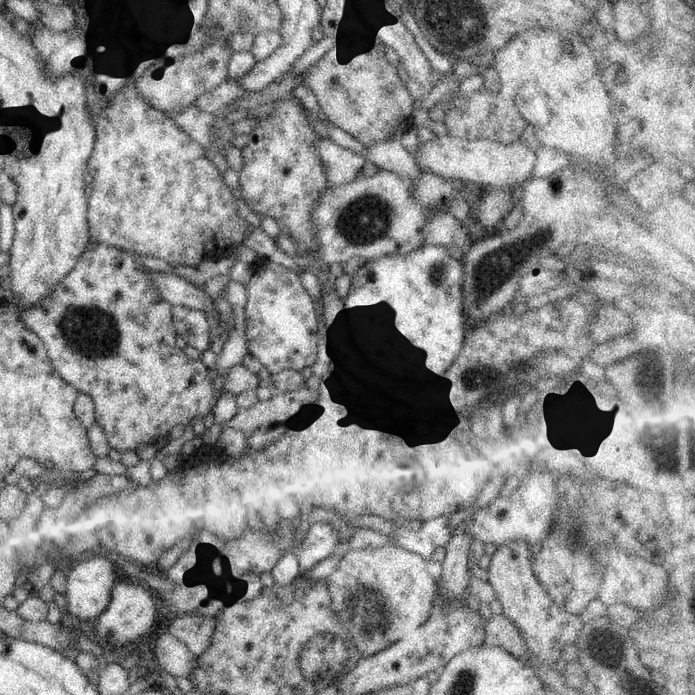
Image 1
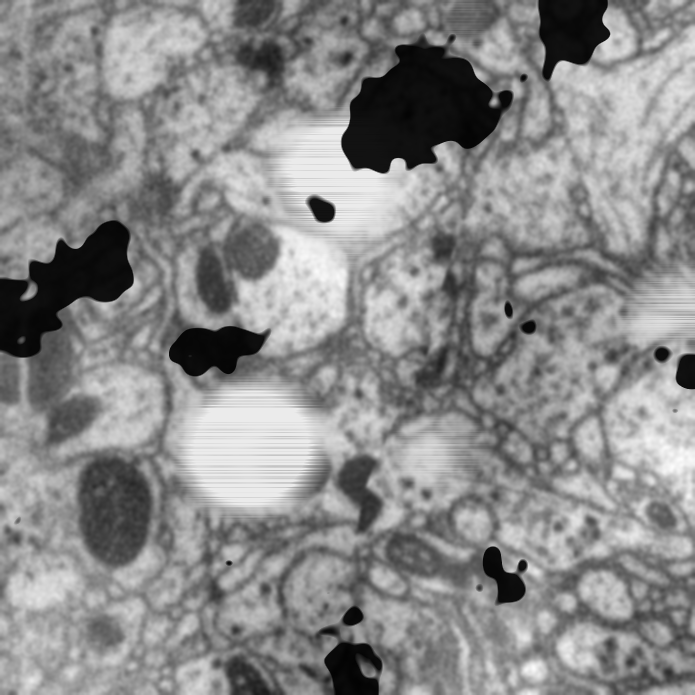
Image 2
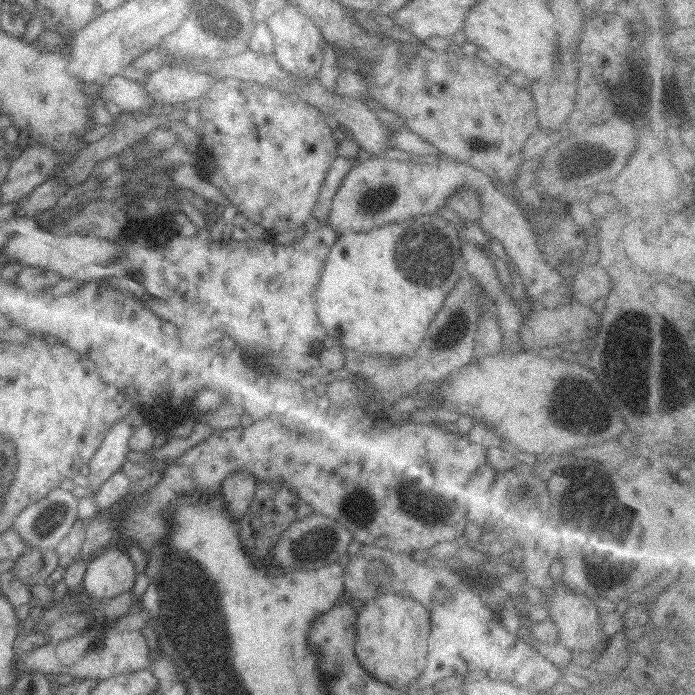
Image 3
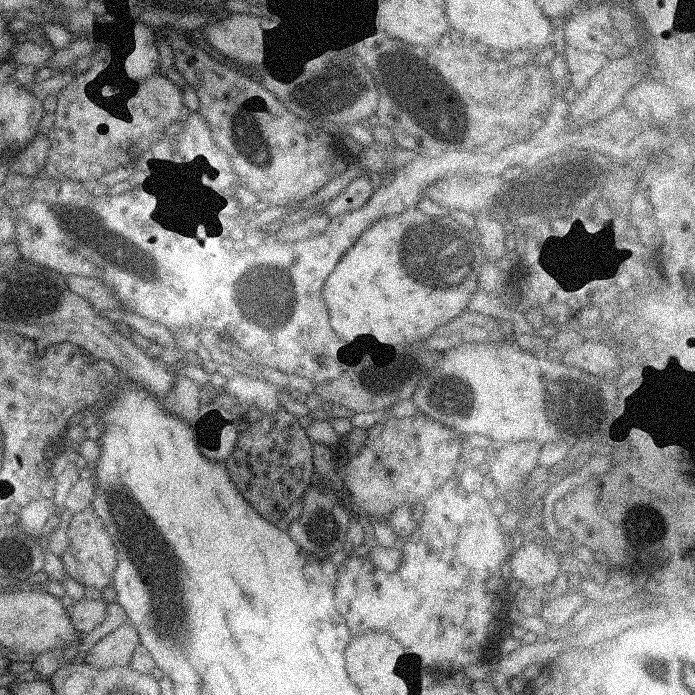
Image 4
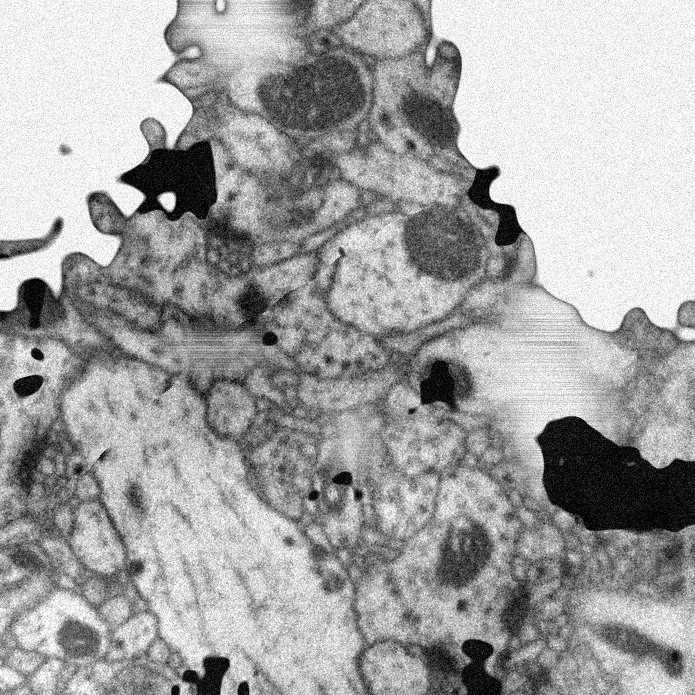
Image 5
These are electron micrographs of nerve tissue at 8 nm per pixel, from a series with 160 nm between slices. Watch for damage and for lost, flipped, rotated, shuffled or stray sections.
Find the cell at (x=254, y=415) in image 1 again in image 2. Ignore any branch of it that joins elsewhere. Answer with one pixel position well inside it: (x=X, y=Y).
(x=450, y=423)

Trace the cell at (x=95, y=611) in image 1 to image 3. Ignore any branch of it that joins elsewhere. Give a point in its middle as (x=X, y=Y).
(x=112, y=574)

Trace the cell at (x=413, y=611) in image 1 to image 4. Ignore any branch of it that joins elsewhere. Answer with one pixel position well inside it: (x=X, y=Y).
(x=375, y=662)

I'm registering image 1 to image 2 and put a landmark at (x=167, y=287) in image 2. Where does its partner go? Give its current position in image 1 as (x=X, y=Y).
(x=524, y=303)

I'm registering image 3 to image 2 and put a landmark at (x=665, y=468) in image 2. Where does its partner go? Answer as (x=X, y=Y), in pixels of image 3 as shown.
(x=44, y=462)

